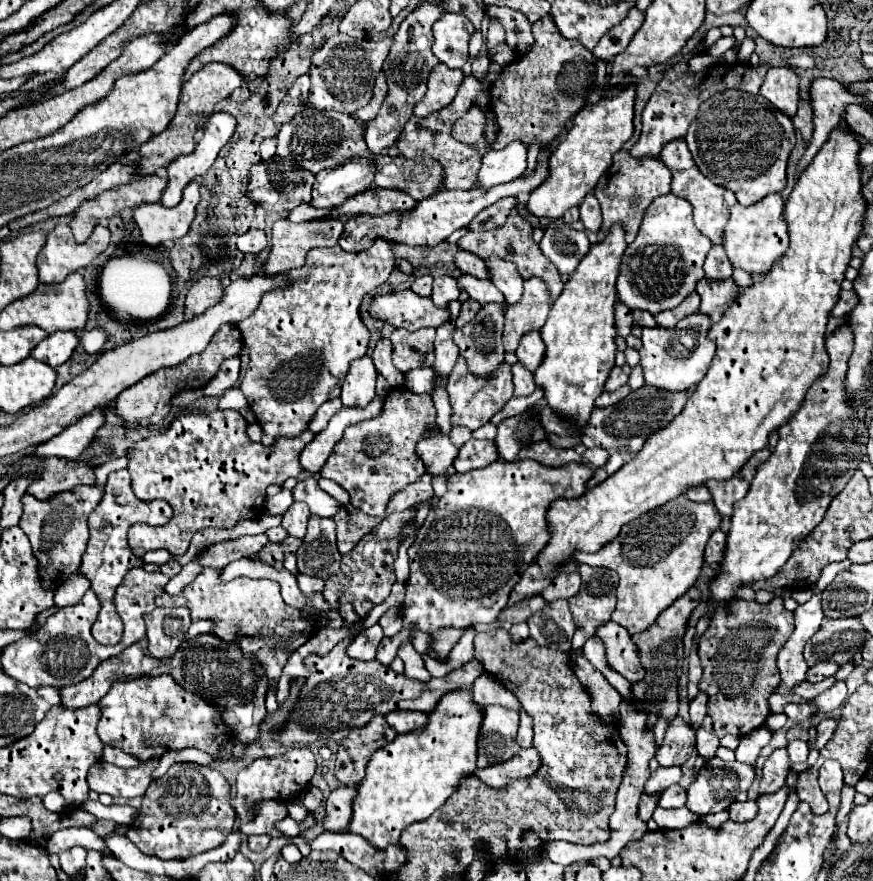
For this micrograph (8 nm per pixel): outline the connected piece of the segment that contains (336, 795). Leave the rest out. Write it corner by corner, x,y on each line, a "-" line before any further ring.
337,787
325,807
327,807
327,817
323,821
327,831
341,831
345,829
345,825
349,825
349,813
353,813
353,809
349,809
349,805
353,805
353,797
357,797
357,787

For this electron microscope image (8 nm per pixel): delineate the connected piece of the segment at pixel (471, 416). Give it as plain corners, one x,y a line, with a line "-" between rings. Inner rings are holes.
459,357
447,379
447,391
451,397
451,405
453,405
453,417
451,417
453,425
465,425
469,429
479,429
481,425
485,425
513,397
511,379
513,379
511,365
505,361
493,371
493,377
473,377
473,373
469,373
465,365
465,359

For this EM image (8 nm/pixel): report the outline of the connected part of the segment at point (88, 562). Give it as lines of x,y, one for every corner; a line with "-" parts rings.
115,471
109,475
105,493
87,521
89,523
89,543
87,543
87,551
85,551
81,567
79,567
79,573
91,581
91,589
97,593
97,599
101,601
101,613
99,613
97,627
95,627
95,639
99,643
117,645
121,641
123,623
113,605
113,593
115,593
117,585
123,581
125,571
129,571
133,567
143,567
143,559
133,555
131,547
127,545
127,529
133,523
165,525
171,519
171,513
173,511
167,501
159,499
157,503
151,503
151,507
147,503
139,501
131,493
131,475
127,471

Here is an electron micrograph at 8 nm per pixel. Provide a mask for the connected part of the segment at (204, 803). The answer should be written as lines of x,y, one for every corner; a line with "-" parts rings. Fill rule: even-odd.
177,763
143,795
139,817
133,821
127,837
145,855
159,859
187,859
219,847
235,827
231,807
231,787
225,777
211,767

